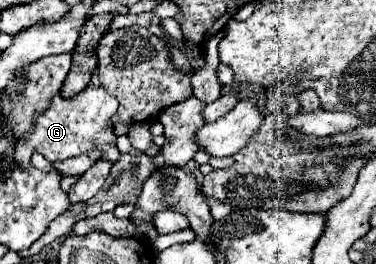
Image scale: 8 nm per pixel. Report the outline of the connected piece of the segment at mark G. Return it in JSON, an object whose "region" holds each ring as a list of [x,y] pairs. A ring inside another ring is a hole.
{"region":[[[88,86],[80,94],[72,98],[64,98],[60,92],[50,100],[50,106],[36,114],[34,118],[34,130],[20,138],[16,144],[16,164],[24,170],[32,168],[30,160],[32,154],[38,152],[42,154],[48,162],[60,162],[68,160],[80,154],[90,154],[90,152],[100,152],[102,162],[116,162],[120,158],[120,150],[116,148],[116,132],[114,132],[114,122],[112,116],[118,110],[118,100],[108,94],[102,86]]]}

